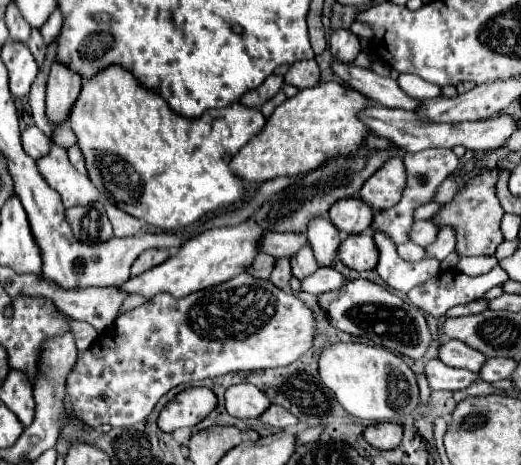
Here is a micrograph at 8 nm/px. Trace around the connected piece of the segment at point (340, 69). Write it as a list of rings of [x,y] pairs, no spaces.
[[[332,61],[332,69],[352,89],[360,91],[362,95],[370,97],[372,101],[376,101],[384,107],[408,109],[408,111],[418,111],[418,107],[422,107],[422,101],[406,95],[398,87],[396,79],[392,79],[392,77],[380,77],[370,69],[360,69],[356,65],[346,65],[346,63],[338,63],[338,61]]]

